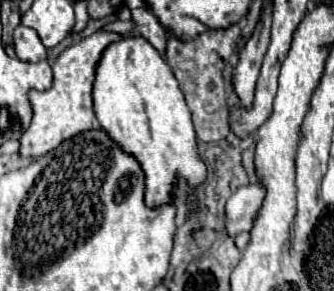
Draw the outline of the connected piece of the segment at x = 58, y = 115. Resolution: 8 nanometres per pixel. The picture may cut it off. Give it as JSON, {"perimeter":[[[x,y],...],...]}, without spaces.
{"perimeter":[[[96,32],[88,38],[82,38],[78,44],[68,46],[52,64],[54,70],[54,82],[52,88],[48,92],[30,92],[30,100],[32,100],[32,108],[34,108],[34,118],[32,124],[28,128],[28,132],[24,132],[24,136],[20,138],[22,148],[20,154],[22,156],[44,156],[50,150],[58,148],[64,140],[88,132],[94,128],[94,110],[92,110],[92,88],[94,88],[94,76],[96,76],[96,66],[104,54],[104,50],[122,40],[124,34],[116,34],[116,32]]]}

